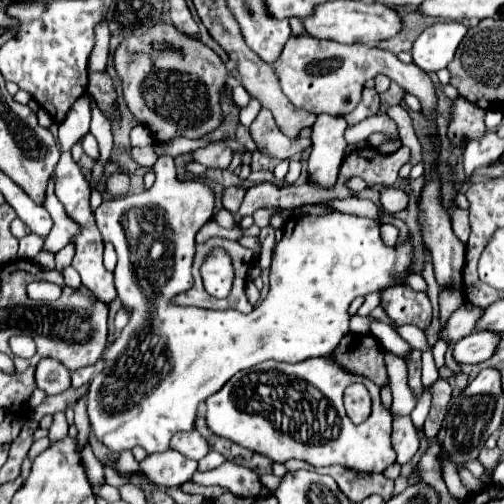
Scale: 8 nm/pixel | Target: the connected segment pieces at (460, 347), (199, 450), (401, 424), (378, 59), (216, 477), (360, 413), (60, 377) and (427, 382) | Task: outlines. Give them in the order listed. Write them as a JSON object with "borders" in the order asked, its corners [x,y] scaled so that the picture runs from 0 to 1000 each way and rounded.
{"borders":[[[[942,657],[903,681],[899,712],[907,720],[954,720],[982,700],[986,681],[990,681],[986,661],[962,661],[962,657],[946,661]]],[[[371,855],[371,859],[347,859],[347,863],[343,863],[343,871],[339,871],[339,891],[351,891],[351,895],[363,899],[367,907],[395,915],[395,911],[403,911],[403,907],[415,899],[419,883],[415,883],[415,875],[411,875],[403,863],[395,863],[391,855]]],[[[780,827],[780,867],[776,883],[788,899],[788,919],[808,919],[819,911],[819,903],[831,891],[831,863],[823,855],[823,843],[815,827]]],[[[577,73],[546,121],[550,153],[562,185],[589,216],[605,216],[613,224],[653,224],[653,228],[688,228],[696,224],[716,198],[720,165],[748,145],[788,157],[788,169],[804,177],[804,185],[823,188],[835,204],[835,224],[843,236],[863,244],[867,228],[867,181],[855,153],[835,141],[827,129],[796,125],[776,101],[760,101],[728,89],[677,89],[665,81],[629,81],[621,73]]],[[[454,915],[427,927],[423,935],[383,942],[379,954],[391,962],[435,962],[474,986],[510,986],[526,970],[526,962],[514,954],[514,938]]],[[[704,760],[685,776],[685,812],[700,839],[720,839],[736,817],[738,798],[724,764]]],[[[81,712],[69,736],[69,756],[93,784],[125,780],[137,772],[137,732],[109,712]]],[[[853,696],[837,700],[837,762],[839,768],[851,768],[859,764],[863,756],[871,752],[871,740],[867,740],[867,728],[859,720],[859,704]]]]}

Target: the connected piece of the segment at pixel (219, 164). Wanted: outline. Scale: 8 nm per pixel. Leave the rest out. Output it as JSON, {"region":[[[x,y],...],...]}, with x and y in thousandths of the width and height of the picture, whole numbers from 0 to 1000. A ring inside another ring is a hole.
{"region":[[[423,280],[415,292],[379,304],[383,319],[395,319],[419,335],[450,335],[458,323],[458,296],[446,280]]]}

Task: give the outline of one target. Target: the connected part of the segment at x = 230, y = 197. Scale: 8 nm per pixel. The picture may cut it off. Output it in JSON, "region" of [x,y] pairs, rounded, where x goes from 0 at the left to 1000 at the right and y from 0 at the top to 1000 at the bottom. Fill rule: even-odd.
{"region":[[[470,367],[470,371],[446,371],[442,391],[438,391],[442,411],[454,415],[458,423],[470,423],[470,415],[474,415],[478,403],[482,403],[486,383],[490,383],[490,371],[482,371],[482,367]]]}

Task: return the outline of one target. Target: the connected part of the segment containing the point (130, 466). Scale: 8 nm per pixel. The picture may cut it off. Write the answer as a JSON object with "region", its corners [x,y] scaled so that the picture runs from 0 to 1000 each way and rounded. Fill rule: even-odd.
{"region":[[[240,899],[236,911],[232,911],[232,919],[228,919],[228,927],[232,927],[236,942],[244,942],[244,938],[280,938],[280,927],[264,911],[260,899]]]}

